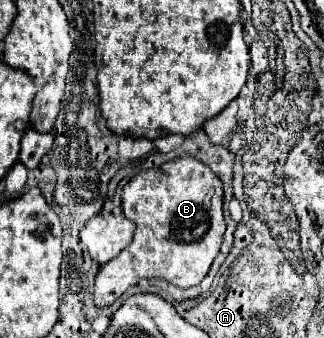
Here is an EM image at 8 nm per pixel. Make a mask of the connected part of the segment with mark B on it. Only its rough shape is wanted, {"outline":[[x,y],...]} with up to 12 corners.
{"outline":[[194,156],[122,188],[136,226],[100,266],[96,306],[142,278],[204,280],[226,230],[222,182]]}

